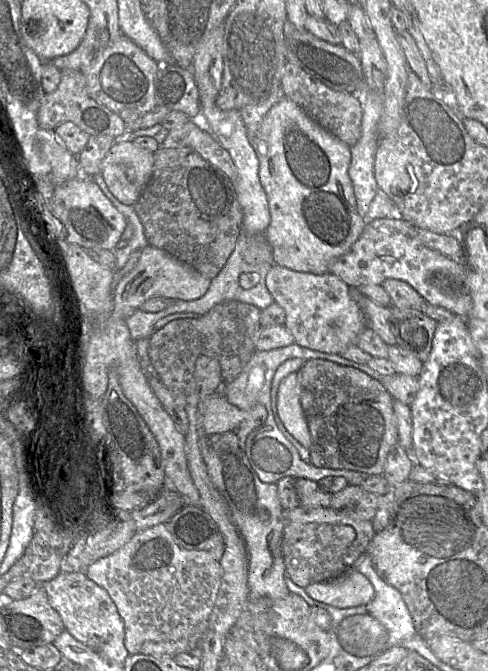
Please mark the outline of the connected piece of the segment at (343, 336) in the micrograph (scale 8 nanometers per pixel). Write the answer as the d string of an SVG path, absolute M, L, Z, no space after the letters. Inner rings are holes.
M273 264L265 283L274 302L284 309L284 325L298 345L320 352L339 354L348 346L356 345L359 334L367 326L352 288L330 272L318 275Z

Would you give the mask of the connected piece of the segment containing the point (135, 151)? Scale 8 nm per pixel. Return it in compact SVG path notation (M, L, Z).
M115 141L100 164L109 191L120 202L134 205L151 179L154 153L134 142Z

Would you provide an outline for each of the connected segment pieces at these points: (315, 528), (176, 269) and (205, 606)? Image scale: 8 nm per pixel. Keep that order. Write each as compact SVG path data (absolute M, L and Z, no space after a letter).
M286 522L282 540L286 574L302 588L340 577L348 569L343 562L343 554L354 541L355 536L355 530L351 526Z
M148 245L142 250L133 270L116 282L113 291L113 317L126 319L140 309L145 301L156 296L173 300L200 298L208 290L210 282L208 277L180 262L166 251Z
M158 524L136 534L119 550L90 565L86 576L107 591L124 622L124 645L129 654L140 653L143 643L174 642L188 637L201 622L208 621L222 579L220 562L209 551L185 550L168 531L166 524Z

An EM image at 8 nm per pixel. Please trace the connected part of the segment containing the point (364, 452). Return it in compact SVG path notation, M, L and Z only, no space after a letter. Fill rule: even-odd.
M320 358L306 360L297 378L311 434L311 463L318 468L382 475L387 457L399 441L394 398L382 382L360 369Z

